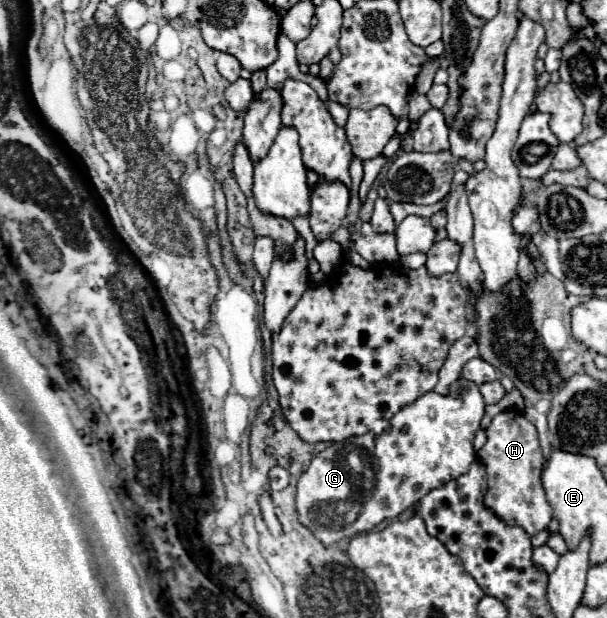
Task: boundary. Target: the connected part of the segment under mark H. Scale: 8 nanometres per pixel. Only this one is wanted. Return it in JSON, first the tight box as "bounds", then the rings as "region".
{"bounds":[478,411,552,535],"region":[[[502,411],[486,429],[486,443],[478,453],[478,461],[486,469],[488,493],[484,497],[486,509],[508,525],[526,529],[528,535],[540,533],[552,519],[552,509],[546,501],[546,493],[540,483],[542,473],[542,449],[538,443],[536,427],[528,419],[518,419],[520,413]]]}

